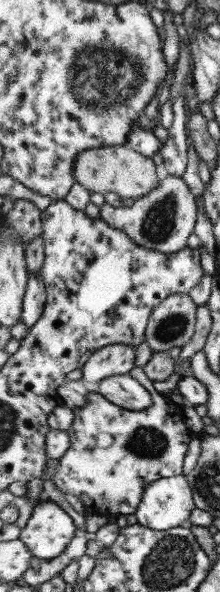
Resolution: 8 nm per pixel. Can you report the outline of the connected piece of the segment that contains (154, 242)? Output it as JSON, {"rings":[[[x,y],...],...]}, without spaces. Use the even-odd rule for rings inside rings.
{"rings":[[[168,175],[158,182],[149,195],[134,200],[132,206],[115,207],[105,201],[101,205],[100,217],[127,233],[137,245],[165,254],[175,254],[187,248],[189,238],[195,234],[197,208],[196,197],[189,191],[187,183],[181,177]]]}

